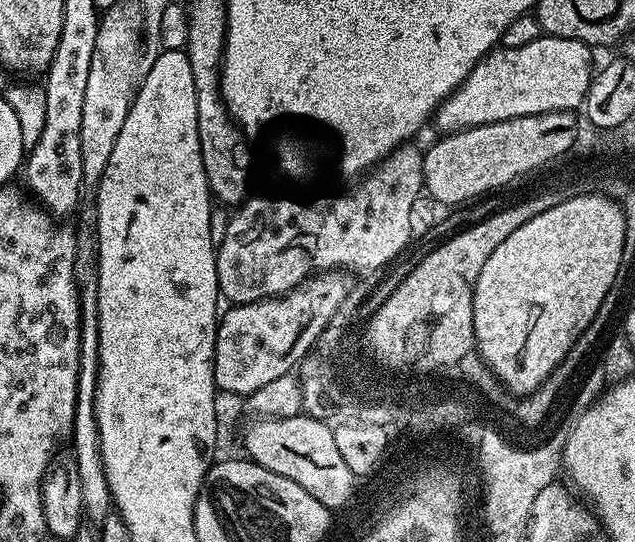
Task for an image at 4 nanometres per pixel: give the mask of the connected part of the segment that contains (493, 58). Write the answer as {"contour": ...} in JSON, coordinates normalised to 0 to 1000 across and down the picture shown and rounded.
{"contour":[[[858,63],[825,85],[786,85],[761,103],[734,149],[690,197],[680,229],[691,236],[691,245],[707,247],[838,210],[915,201],[932,146],[929,96],[928,81]]]}

